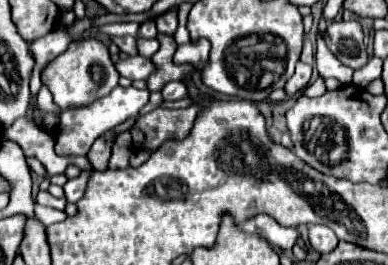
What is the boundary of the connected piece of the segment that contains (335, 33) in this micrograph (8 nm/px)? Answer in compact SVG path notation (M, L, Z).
M358 20L330 22L326 28L330 52L348 68L360 70L368 64L368 52L364 50L364 34Z

